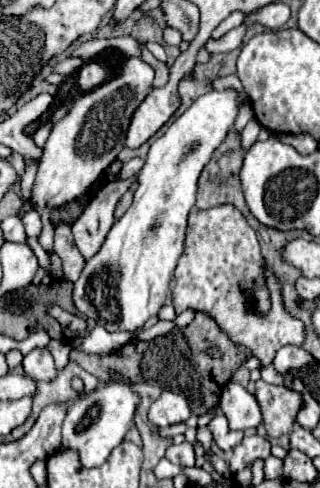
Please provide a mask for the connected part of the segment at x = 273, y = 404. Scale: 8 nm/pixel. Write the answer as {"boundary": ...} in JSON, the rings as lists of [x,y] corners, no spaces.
{"boundary":[[[258,380],[254,398],[260,404],[260,410],[264,416],[262,424],[268,436],[278,438],[282,434],[290,434],[292,426],[296,424],[296,416],[304,406],[302,392],[296,392],[288,386],[276,386],[276,384]]]}

